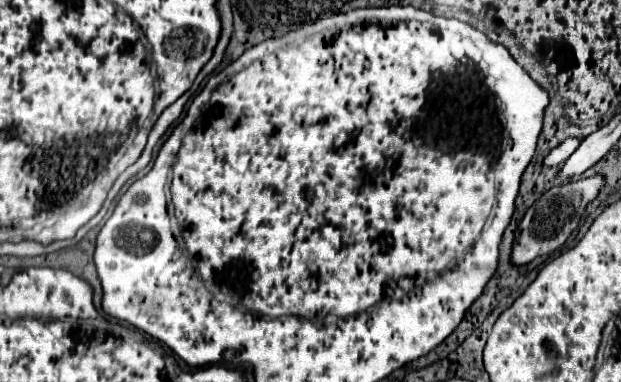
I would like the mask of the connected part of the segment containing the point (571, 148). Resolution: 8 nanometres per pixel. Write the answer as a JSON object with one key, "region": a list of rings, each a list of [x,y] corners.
{"region":[[[566,139],[564,143],[560,143],[556,149],[552,149],[546,157],[544,157],[544,167],[558,167],[562,165],[580,145],[580,139]]]}

